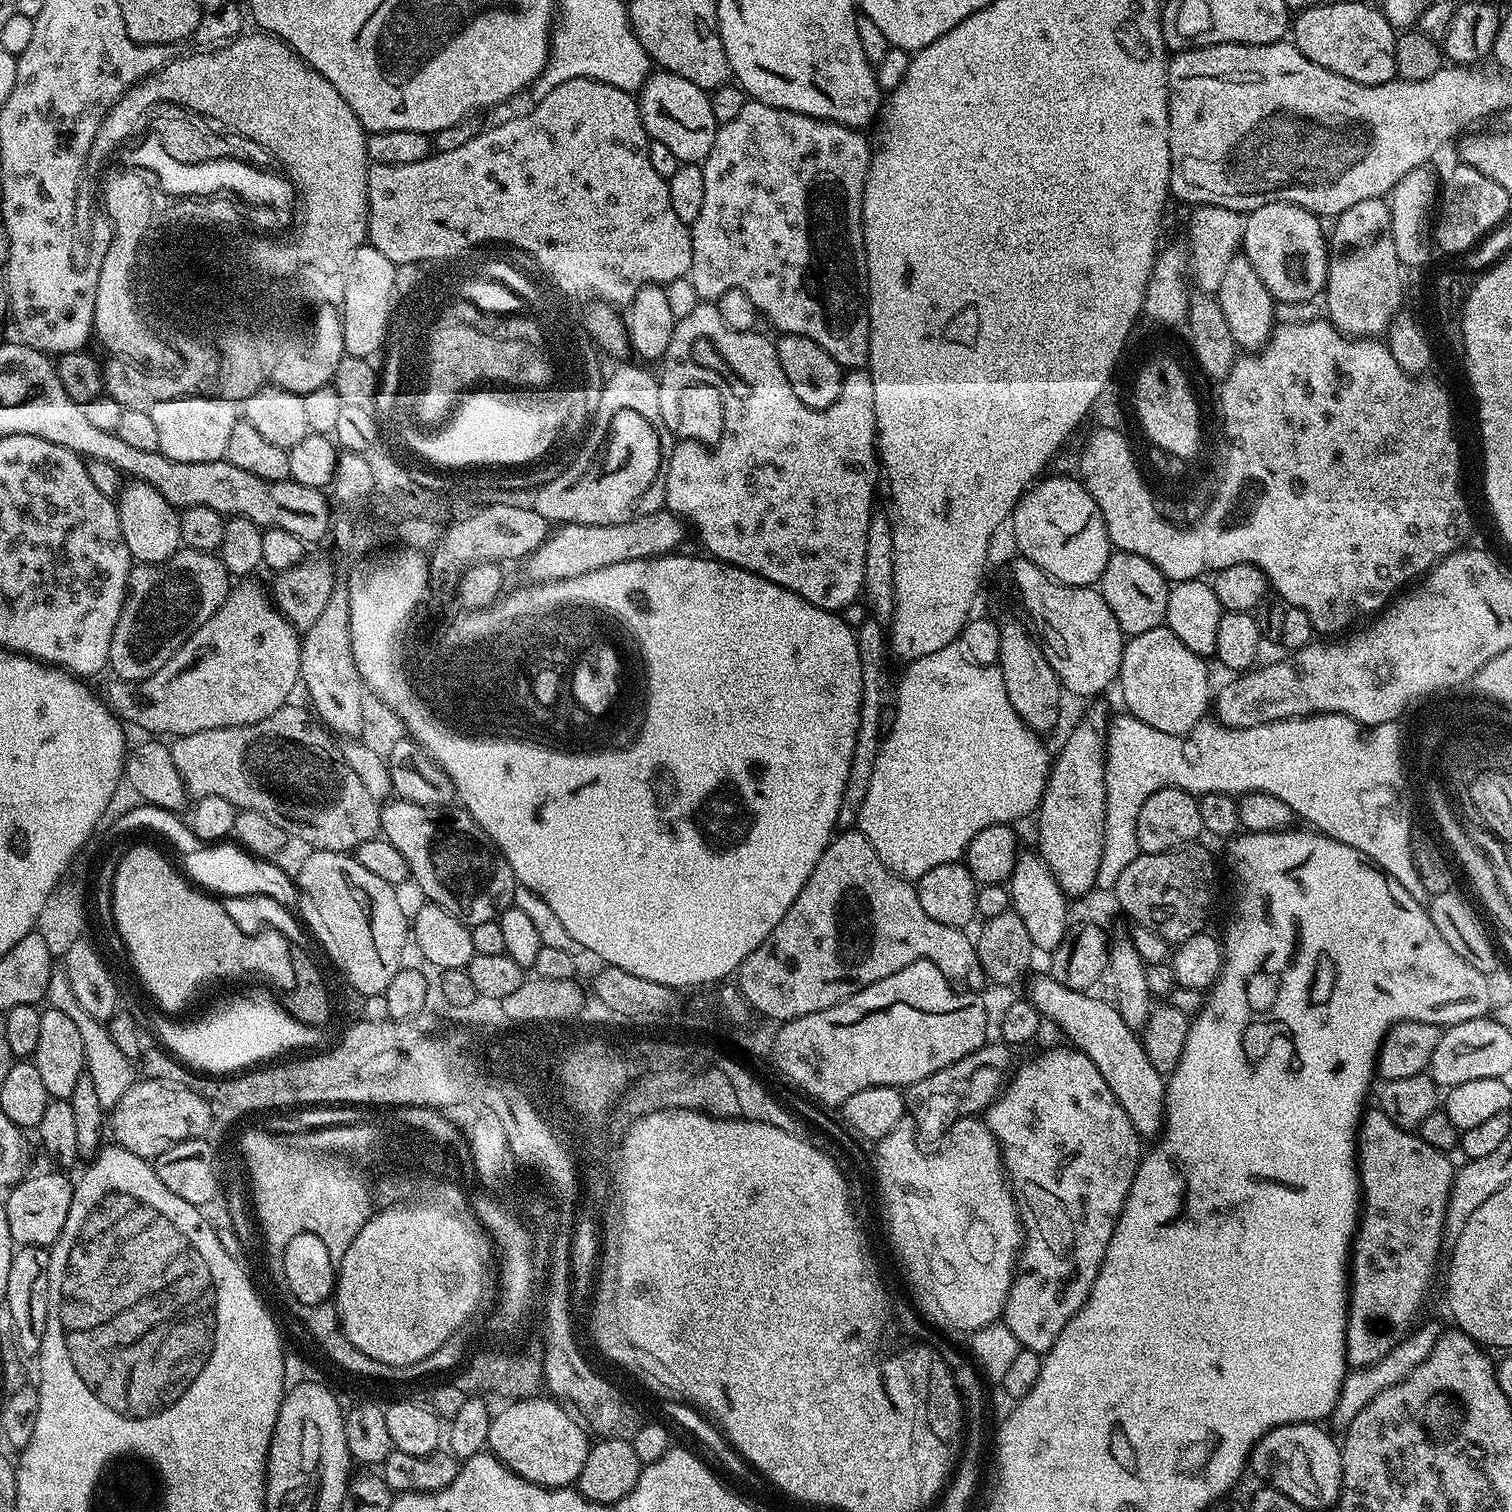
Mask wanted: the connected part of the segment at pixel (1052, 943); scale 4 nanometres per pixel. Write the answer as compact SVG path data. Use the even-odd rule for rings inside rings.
M1039 854L1032 856L1017 855L1016 865L1010 881L1010 908L1022 918L1026 931L1030 934L1030 942L1037 953L1051 954L1064 940L1070 931L1068 925L1069 897L1060 889L1050 866Z

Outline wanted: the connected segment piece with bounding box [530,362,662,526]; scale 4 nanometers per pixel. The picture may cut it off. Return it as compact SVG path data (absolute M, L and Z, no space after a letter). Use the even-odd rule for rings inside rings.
M632 362L620 364L616 371L616 377L608 385L608 391L604 392L599 413L593 416L590 427L580 448L580 453L571 461L567 461L565 470L554 478L554 482L541 484L531 493L530 506L542 518L553 525L562 524L589 524L590 526L610 526L611 524L624 524L633 519L637 511L636 503L648 492L652 483L657 483L662 472L662 460L660 464L660 436L656 428L644 416L660 415L660 403L658 402L658 390L660 385L657 377L652 376L644 368L635 368Z

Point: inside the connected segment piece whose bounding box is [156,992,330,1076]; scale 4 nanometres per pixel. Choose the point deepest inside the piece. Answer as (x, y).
(234, 1035)

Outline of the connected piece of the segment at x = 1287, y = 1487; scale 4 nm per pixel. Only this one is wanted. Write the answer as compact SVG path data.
M1319 1423L1287 1424L1271 1428L1252 1448L1250 1468L1258 1475L1268 1472L1268 1460L1272 1460L1271 1487L1278 1489L1286 1498L1294 1498L1298 1506L1306 1510L1328 1508L1337 1503L1342 1490L1341 1445L1332 1441L1331 1431L1323 1432Z

